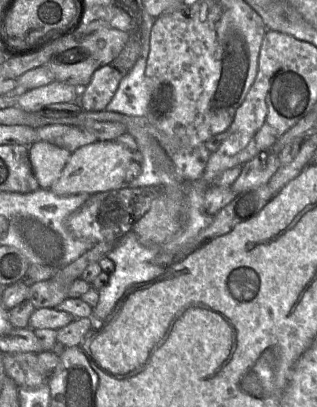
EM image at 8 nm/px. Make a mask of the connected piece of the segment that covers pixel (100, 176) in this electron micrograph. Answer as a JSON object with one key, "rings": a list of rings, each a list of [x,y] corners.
{"rings":[[[96,141],[70,154],[59,178],[49,188],[57,196],[95,194],[124,187],[125,172],[132,161],[132,151],[117,141]]]}

